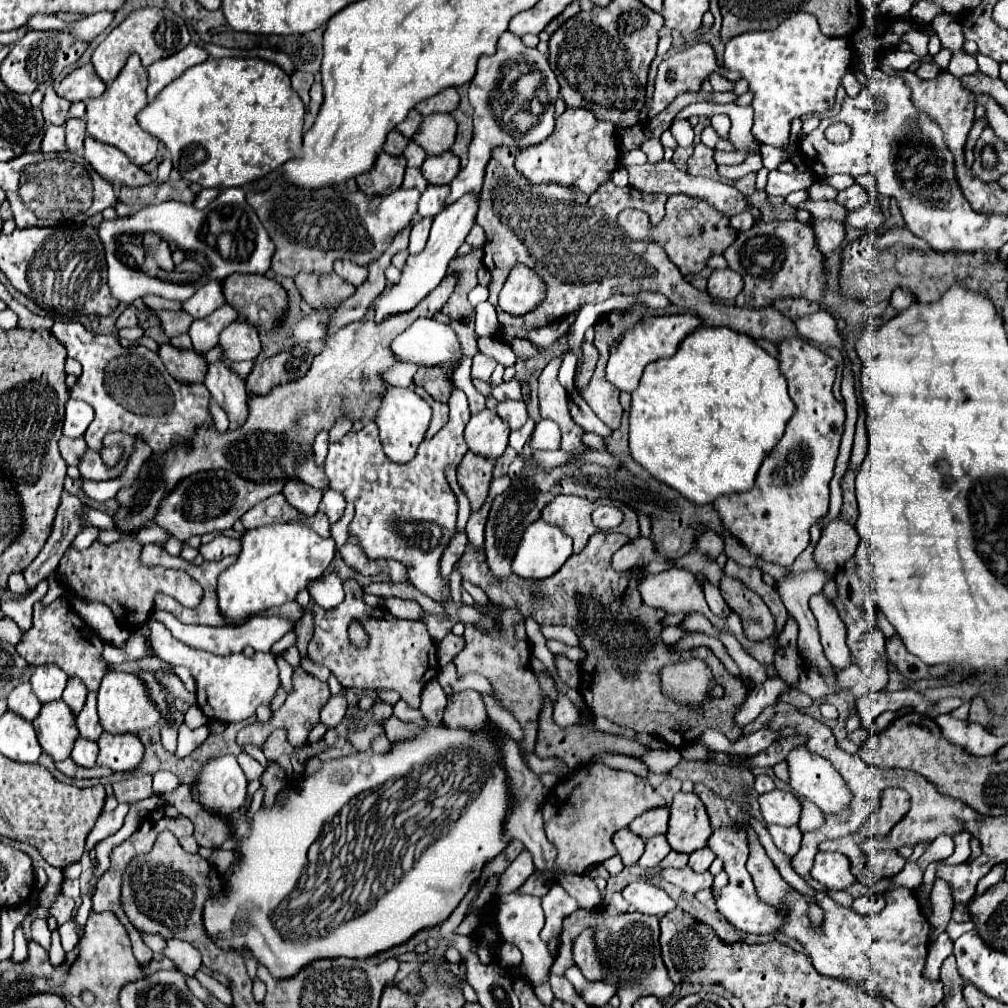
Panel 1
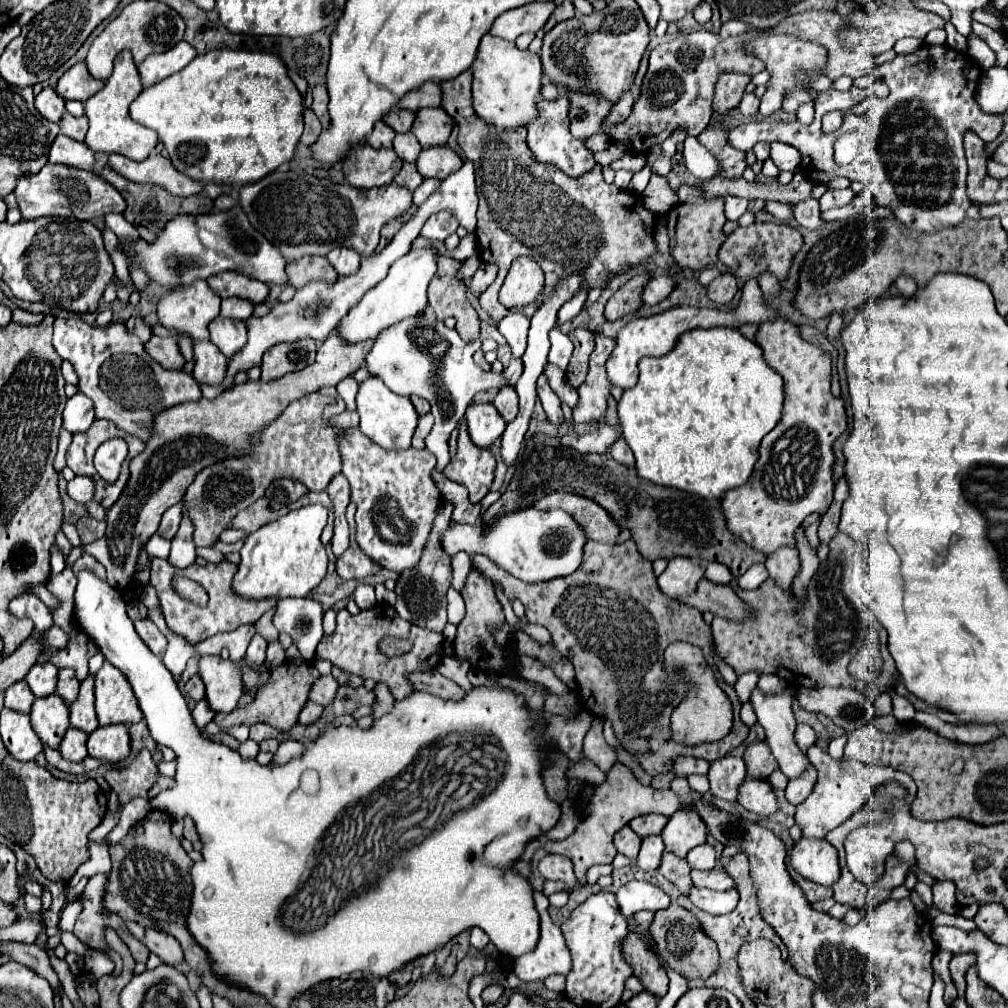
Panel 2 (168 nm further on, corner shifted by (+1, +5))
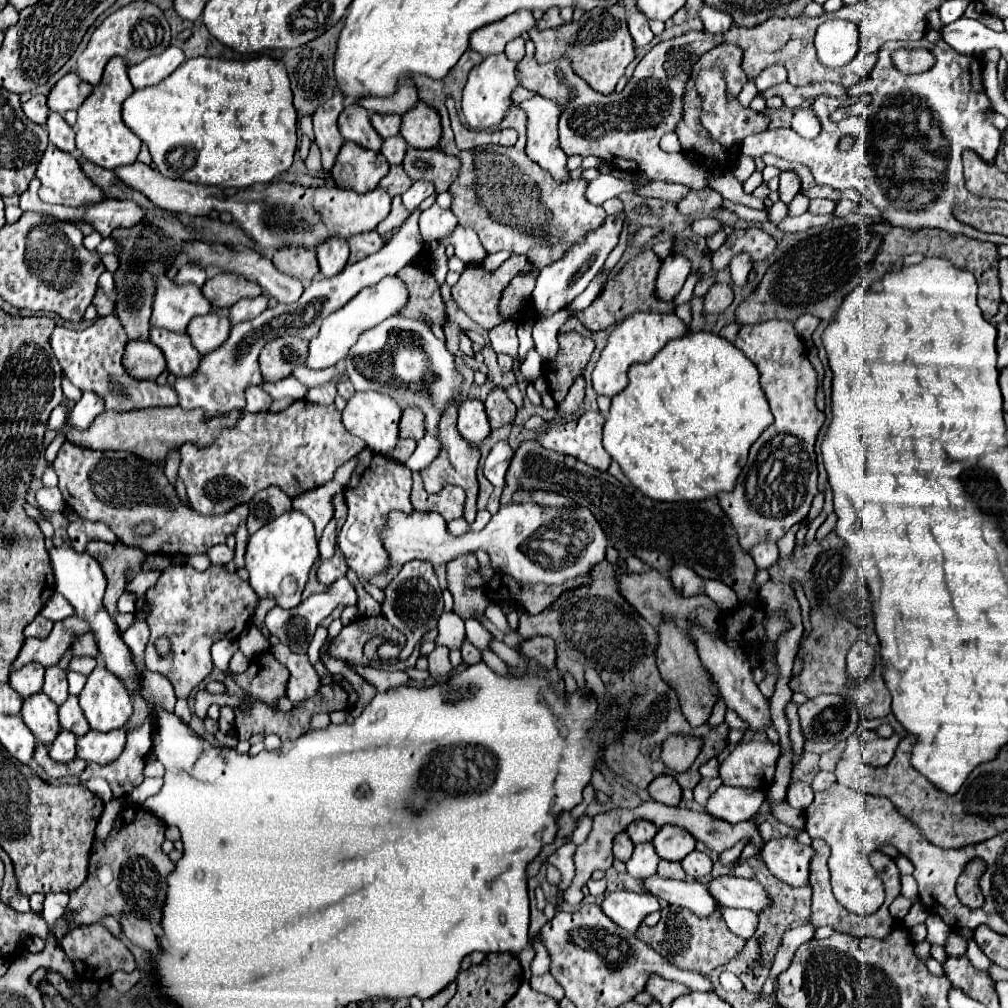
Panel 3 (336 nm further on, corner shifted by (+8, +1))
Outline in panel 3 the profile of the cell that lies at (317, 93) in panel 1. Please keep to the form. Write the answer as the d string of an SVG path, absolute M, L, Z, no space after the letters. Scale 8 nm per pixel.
M339 92L335 98L325 102L315 114L313 114L313 128L315 128L315 142L321 150L321 158L323 158L323 168L331 170L335 156L339 154L341 146L343 146L343 138L339 134L337 128L337 118L343 110L343 102L345 102L345 94Z

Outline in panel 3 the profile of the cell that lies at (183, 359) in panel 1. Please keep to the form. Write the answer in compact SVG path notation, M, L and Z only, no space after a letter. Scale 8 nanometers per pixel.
M127 342L123 362L131 378L155 380L165 370L165 358L151 342Z

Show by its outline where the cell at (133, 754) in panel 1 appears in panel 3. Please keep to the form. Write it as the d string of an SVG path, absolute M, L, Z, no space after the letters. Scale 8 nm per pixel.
M89 730L85 736L77 738L77 758L95 764L113 762L125 746L125 730L97 732Z

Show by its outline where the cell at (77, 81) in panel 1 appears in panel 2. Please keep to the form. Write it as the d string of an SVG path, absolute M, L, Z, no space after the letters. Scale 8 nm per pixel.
M78 62L70 70L66 70L64 76L58 80L56 92L64 100L80 100L80 102L84 102L90 96L94 96L102 86L104 86L104 82L92 78L86 64Z

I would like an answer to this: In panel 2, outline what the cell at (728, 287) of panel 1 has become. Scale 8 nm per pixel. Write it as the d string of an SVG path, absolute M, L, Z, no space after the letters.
M730 272L720 274L718 278L714 278L708 284L708 298L712 302L718 302L718 304L732 302L732 298L734 298L736 292L738 292L738 282L736 282L736 276L730 274Z

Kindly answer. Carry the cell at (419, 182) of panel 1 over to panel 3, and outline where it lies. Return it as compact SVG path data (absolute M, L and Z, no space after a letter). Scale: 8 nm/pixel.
M391 166L389 174L379 182L379 188L387 190L391 198L397 194L403 194L409 186L411 186L411 178L405 174L403 166Z

